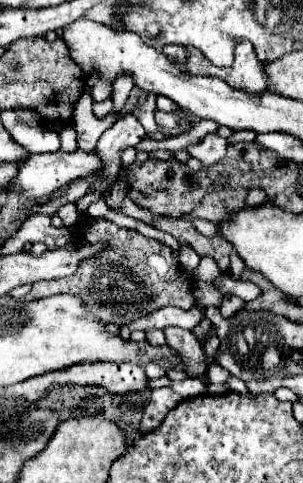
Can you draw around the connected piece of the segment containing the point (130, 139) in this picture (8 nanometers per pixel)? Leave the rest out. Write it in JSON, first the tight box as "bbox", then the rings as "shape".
{"bbox":[97,114,145,176],"shape":[[[125,114],[121,116],[97,142],[97,152],[99,156],[105,160],[105,172],[107,176],[115,176],[121,166],[119,166],[119,160],[121,160],[121,152],[129,146],[137,146],[145,136],[145,130],[143,126],[139,124],[139,120],[133,116],[133,114]]]}

